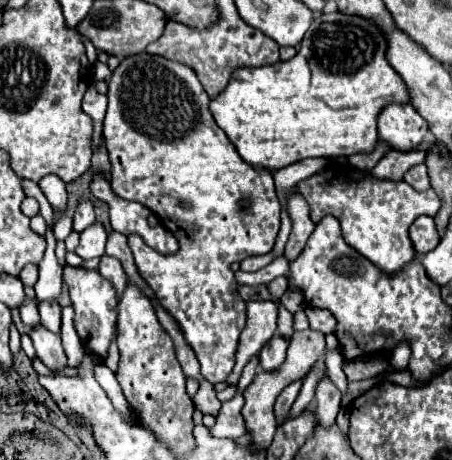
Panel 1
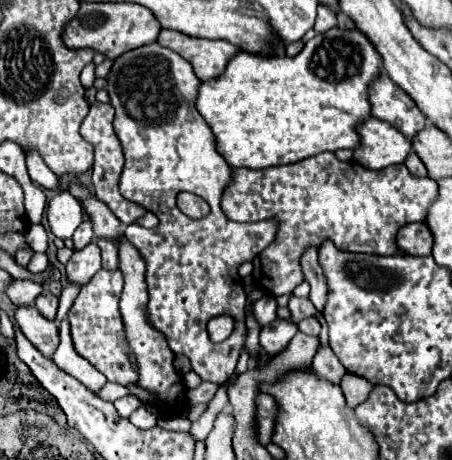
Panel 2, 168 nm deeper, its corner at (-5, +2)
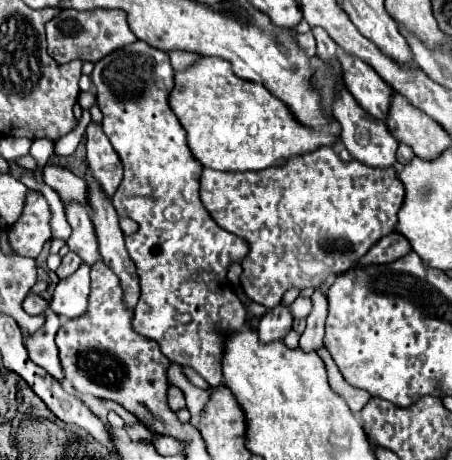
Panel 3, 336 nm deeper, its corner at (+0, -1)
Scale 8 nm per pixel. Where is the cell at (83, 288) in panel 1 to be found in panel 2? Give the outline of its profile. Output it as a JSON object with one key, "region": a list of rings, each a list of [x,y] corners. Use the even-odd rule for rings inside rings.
{"region":[[[99,270],[79,292],[75,298],[71,310],[69,310],[69,322],[71,322],[71,336],[75,350],[89,360],[99,372],[107,376],[109,382],[119,382],[123,386],[137,382],[137,364],[131,356],[131,350],[127,348],[127,338],[119,314],[119,298],[123,292],[123,274],[119,270],[107,272]]]}

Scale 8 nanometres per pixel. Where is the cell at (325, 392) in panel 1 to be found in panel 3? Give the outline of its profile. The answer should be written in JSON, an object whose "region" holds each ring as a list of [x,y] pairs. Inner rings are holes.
{"region":[[[320,289],[314,291],[312,295],[312,311],[306,319],[306,331],[300,337],[300,347],[304,351],[316,351],[318,347],[322,347],[324,343],[324,321],[326,321],[326,313],[328,313],[328,303],[326,297],[322,295]]]}

